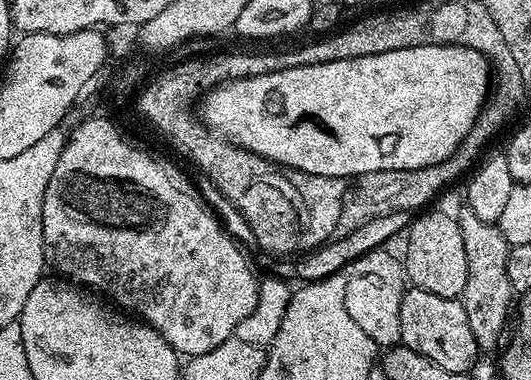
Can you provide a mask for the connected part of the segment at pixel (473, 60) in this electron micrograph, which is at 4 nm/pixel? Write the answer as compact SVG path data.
M445 45L411 47L233 78L204 95L199 117L218 138L269 158L278 166L352 180L367 172L414 170L447 160L475 124L490 93L490 60L479 51Z

